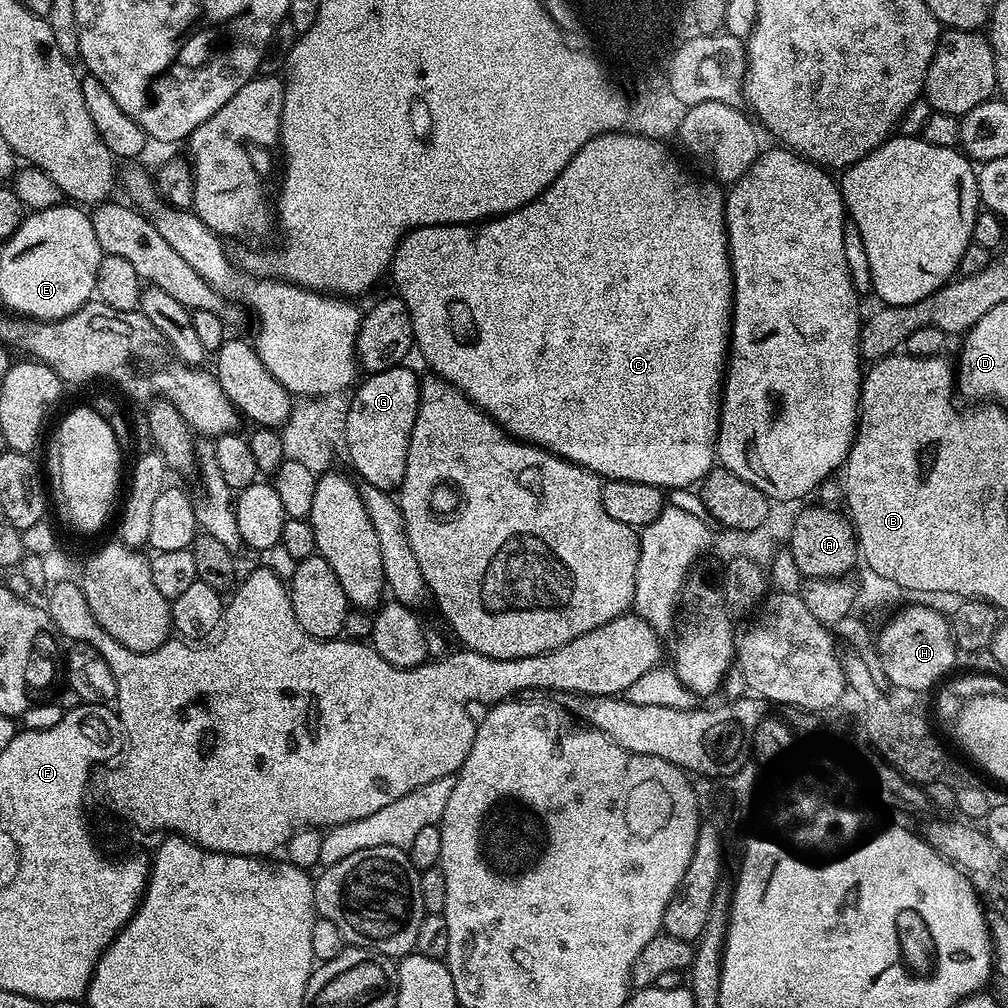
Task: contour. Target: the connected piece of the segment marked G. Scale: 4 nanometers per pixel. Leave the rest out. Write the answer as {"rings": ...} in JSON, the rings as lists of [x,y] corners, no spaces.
{"rings":[[[397,366],[371,373],[364,379],[368,380],[361,379],[360,389],[358,384],[351,393],[342,444],[348,447],[348,456],[363,483],[396,490],[406,474],[410,434],[414,430],[414,418],[420,405],[421,377],[415,376],[408,366]]]}

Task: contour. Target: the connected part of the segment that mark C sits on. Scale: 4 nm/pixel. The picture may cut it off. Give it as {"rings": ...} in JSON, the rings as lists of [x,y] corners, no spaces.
{"rings":[[[632,130],[603,132],[586,142],[547,190],[528,204],[475,224],[413,228],[396,246],[390,277],[410,314],[415,347],[418,352],[420,348],[425,362],[432,367],[429,369],[463,392],[509,436],[545,448],[604,480],[646,482],[655,488],[671,490],[702,481],[717,459],[716,435],[720,429],[720,401],[732,330],[732,270],[721,185],[711,179],[695,180],[690,173],[683,172],[663,146],[659,139]]]}

